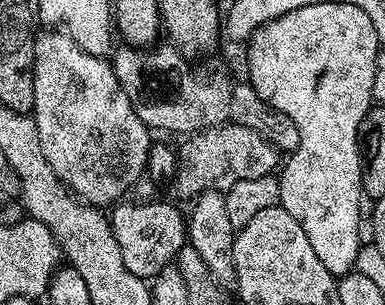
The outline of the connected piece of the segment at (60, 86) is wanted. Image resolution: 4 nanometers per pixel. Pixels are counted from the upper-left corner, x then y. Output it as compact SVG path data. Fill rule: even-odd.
M42 30L34 37L34 111L32 113L36 122L36 130L40 134L40 146L44 150L44 158L48 158L48 166L58 175L62 183L78 197L79 200L95 206L110 206L115 202L121 201L122 196L141 176L146 172L146 163L150 153L152 143L151 129L146 127L144 122L140 122L140 114L132 106L128 94L124 94L122 83L116 78L114 65L109 59L101 56L93 56L84 51L68 33L61 30Z

